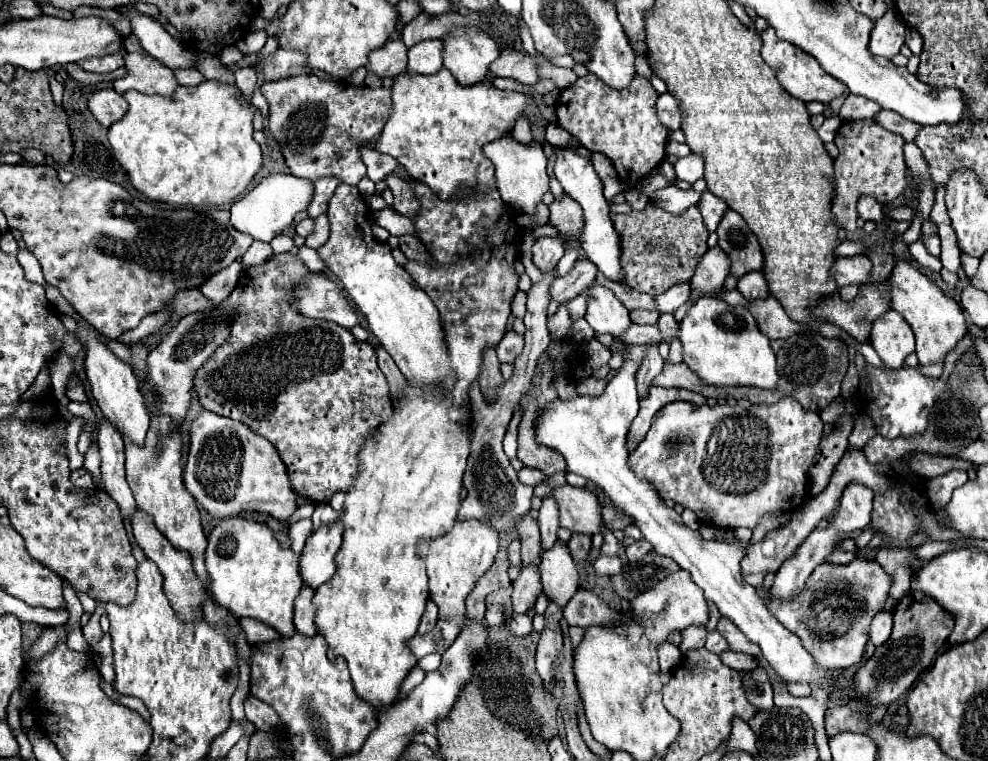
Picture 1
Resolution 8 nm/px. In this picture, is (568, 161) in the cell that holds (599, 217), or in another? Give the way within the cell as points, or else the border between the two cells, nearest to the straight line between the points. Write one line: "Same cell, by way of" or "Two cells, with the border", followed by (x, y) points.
Same cell, by way of (584, 184)

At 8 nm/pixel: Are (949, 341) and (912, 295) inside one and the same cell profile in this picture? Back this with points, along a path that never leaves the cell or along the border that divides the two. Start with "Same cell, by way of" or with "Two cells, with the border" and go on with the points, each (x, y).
Same cell, by way of (936, 314)

